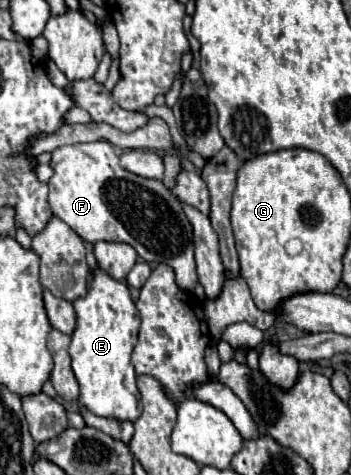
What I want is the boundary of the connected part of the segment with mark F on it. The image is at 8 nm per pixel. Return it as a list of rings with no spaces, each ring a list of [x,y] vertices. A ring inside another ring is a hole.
[[[88,142],[80,146],[60,146],[52,152],[54,176],[50,178],[50,208],[84,242],[124,242],[130,244],[148,264],[166,264],[174,270],[176,284],[184,292],[194,292],[198,284],[194,264],[192,226],[176,196],[162,180],[142,178],[118,164],[118,154],[110,142]]]

